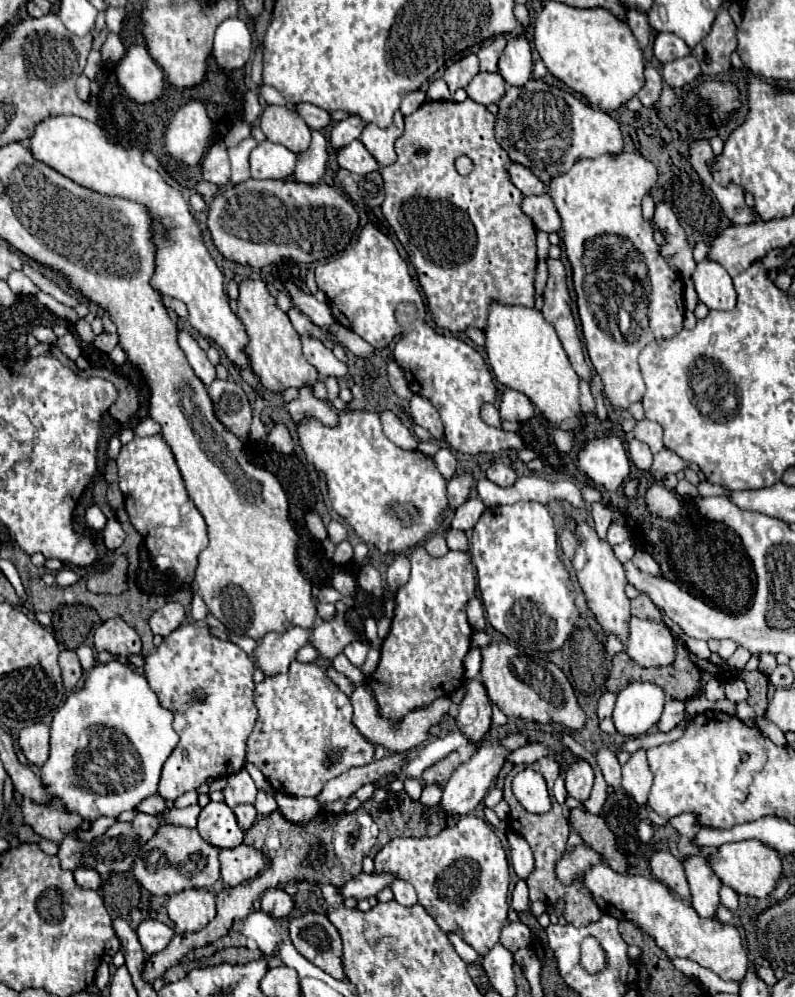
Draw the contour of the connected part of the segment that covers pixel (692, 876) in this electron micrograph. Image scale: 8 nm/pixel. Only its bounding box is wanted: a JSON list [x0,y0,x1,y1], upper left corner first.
[684,855,720,917]

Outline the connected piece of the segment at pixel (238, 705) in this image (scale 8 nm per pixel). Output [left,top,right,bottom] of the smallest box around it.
[144,623,256,801]

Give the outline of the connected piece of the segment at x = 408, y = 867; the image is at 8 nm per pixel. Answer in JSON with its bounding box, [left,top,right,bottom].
[374,817,508,957]

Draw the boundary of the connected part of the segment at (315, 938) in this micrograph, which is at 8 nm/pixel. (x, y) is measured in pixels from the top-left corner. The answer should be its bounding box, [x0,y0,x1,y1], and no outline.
[288,911,344,979]

